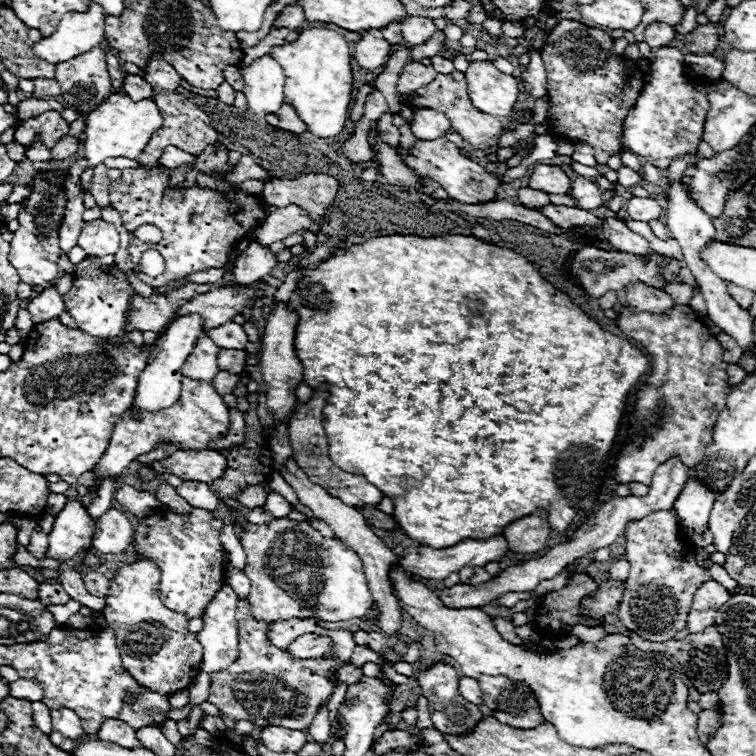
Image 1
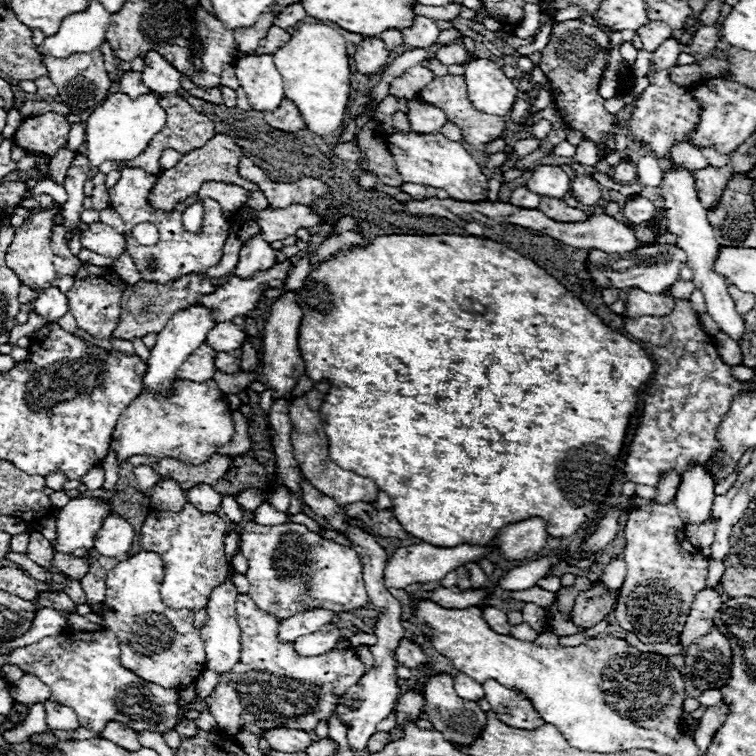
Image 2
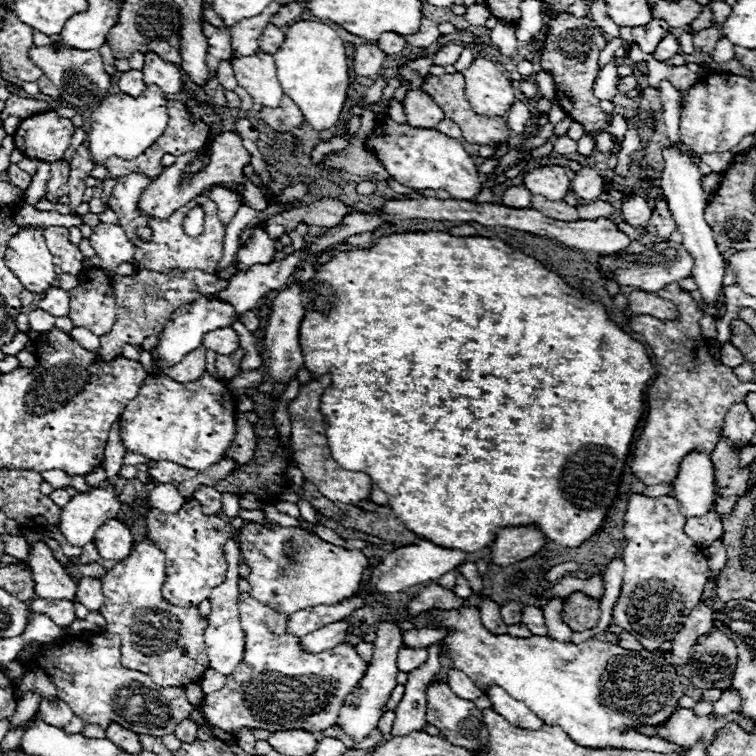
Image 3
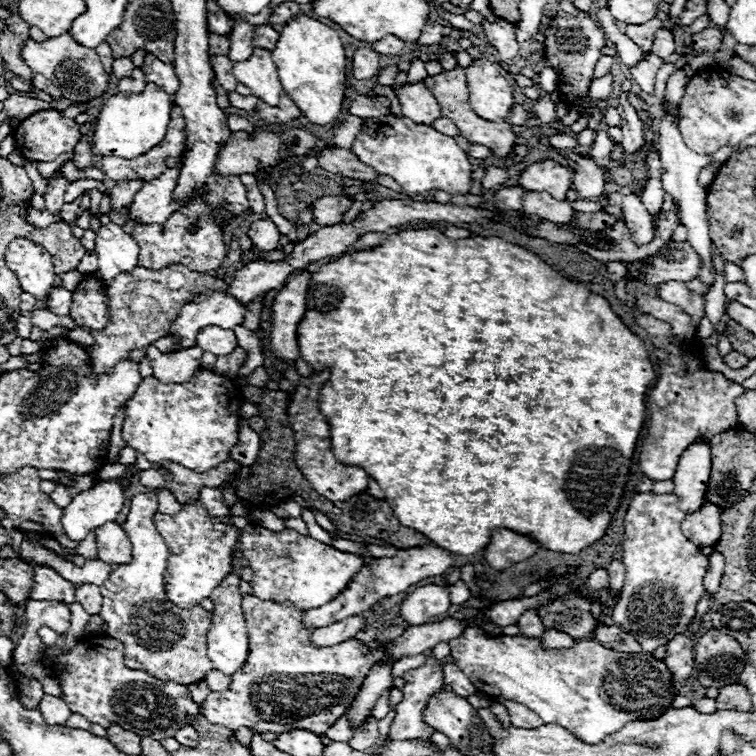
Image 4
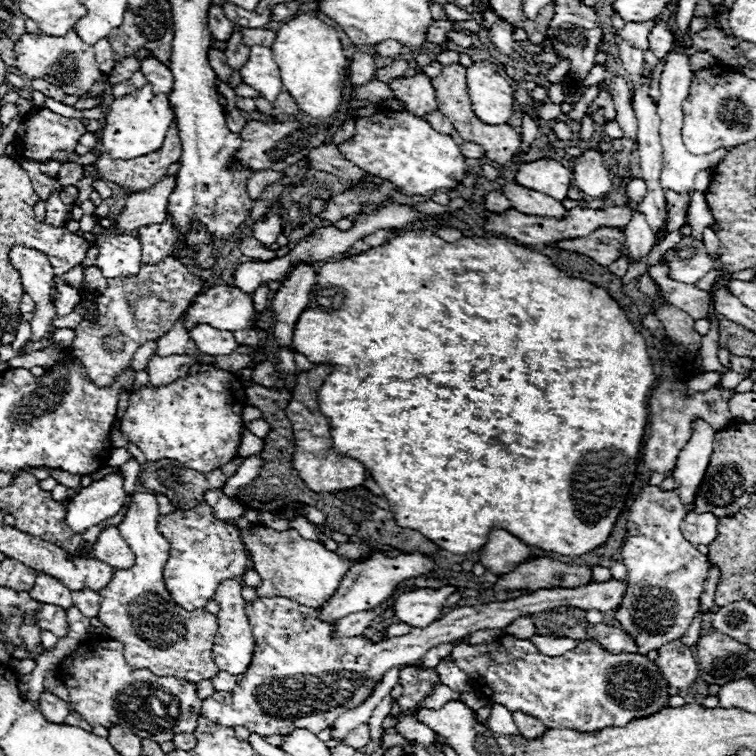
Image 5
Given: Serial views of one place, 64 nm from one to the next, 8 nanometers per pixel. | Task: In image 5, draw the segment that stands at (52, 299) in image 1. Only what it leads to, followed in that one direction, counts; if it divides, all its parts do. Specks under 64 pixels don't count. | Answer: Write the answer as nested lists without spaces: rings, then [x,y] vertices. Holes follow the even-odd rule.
[[[58,284],[54,288],[54,308],[58,316],[66,316],[74,310],[74,306],[80,300],[80,290],[66,286],[66,284]]]

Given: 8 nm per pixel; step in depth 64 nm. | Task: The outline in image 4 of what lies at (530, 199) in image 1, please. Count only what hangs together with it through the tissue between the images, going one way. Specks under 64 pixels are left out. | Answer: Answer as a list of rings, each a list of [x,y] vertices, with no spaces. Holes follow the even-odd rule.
[[[512,186],[512,188],[502,188],[494,194],[494,202],[498,210],[522,210],[522,198],[524,198],[526,190],[520,186]]]

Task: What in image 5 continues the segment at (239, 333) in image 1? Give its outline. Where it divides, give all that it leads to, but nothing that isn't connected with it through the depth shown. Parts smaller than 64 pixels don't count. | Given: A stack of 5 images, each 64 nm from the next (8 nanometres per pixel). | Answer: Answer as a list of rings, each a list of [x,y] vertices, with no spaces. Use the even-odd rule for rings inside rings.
[[[198,324],[196,328],[192,328],[190,338],[202,352],[206,352],[210,356],[228,356],[238,346],[232,332],[222,332],[218,328],[212,328],[206,324]]]

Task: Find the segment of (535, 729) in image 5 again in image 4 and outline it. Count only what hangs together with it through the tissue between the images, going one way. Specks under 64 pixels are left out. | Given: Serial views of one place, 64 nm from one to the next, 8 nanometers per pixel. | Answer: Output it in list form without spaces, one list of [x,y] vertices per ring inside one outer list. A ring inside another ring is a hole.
[[[496,700],[498,704],[502,704],[506,710],[508,710],[508,716],[510,716],[510,722],[512,726],[516,728],[526,728],[526,730],[532,730],[532,728],[540,728],[544,722],[534,714],[530,712],[526,706],[522,704],[512,704],[512,700]]]

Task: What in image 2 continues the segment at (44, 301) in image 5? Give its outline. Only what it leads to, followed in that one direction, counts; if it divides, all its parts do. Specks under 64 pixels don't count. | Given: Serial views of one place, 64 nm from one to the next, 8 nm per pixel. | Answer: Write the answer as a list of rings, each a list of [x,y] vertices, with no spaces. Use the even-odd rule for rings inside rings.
[[[56,204],[56,208],[52,208],[52,210],[32,208],[30,212],[32,212],[32,216],[28,216],[24,220],[24,224],[20,228],[16,228],[10,250],[6,252],[6,264],[10,264],[10,268],[14,268],[14,272],[22,280],[22,284],[42,290],[42,288],[48,288],[50,282],[54,282],[58,278],[58,272],[54,270],[54,262],[52,262],[54,250],[50,246],[50,234],[54,228],[54,216],[60,214],[60,204]]]

